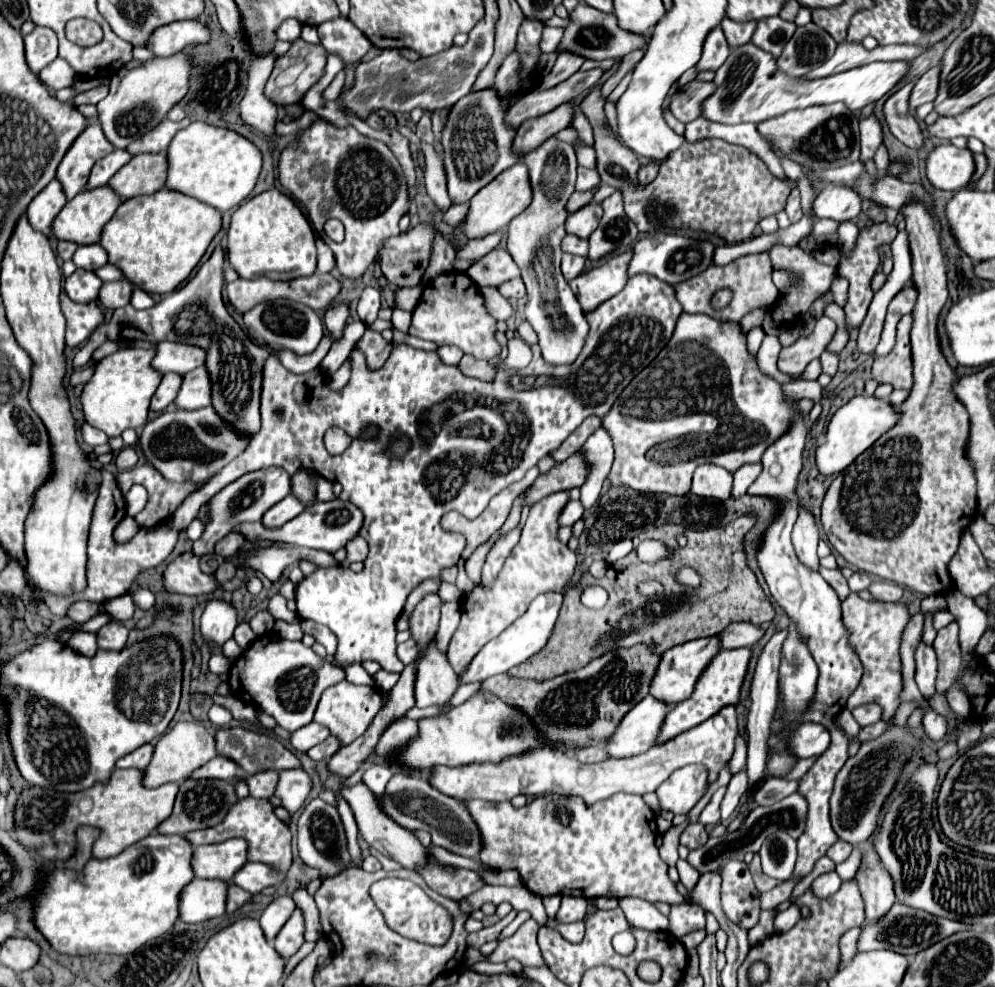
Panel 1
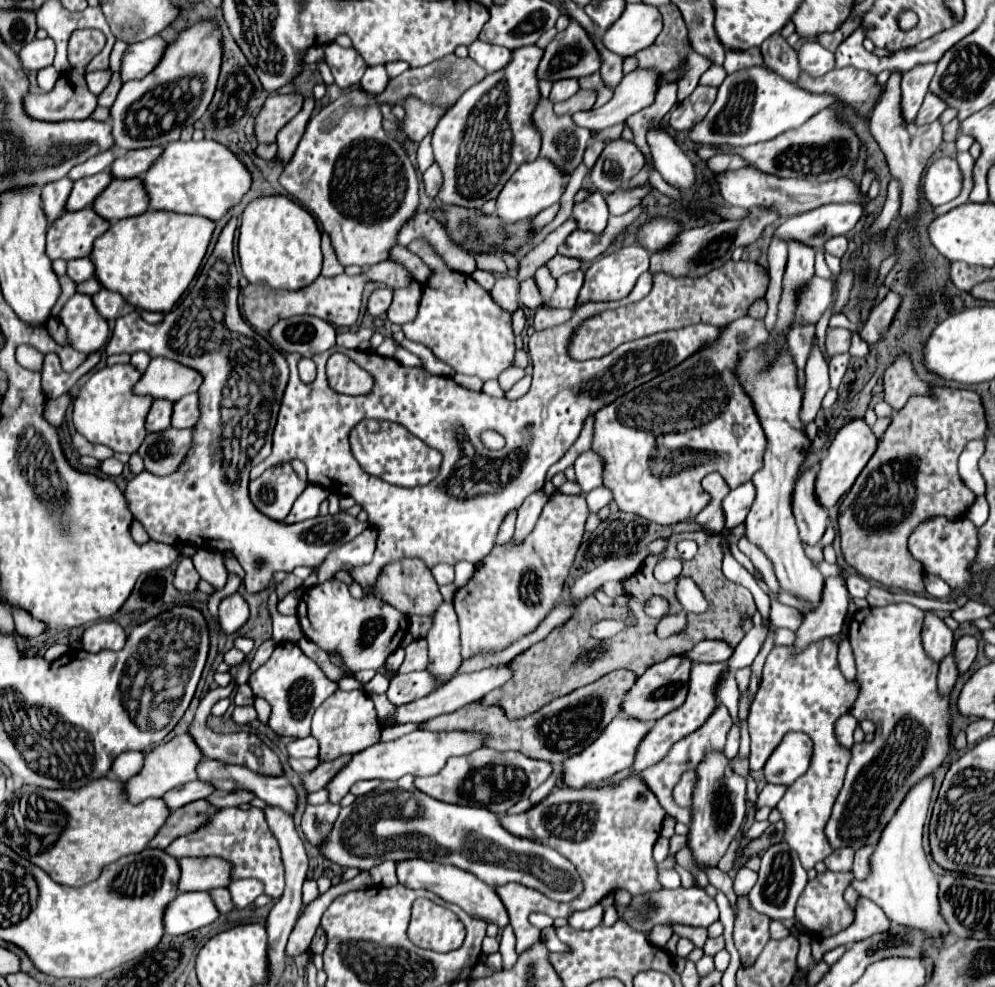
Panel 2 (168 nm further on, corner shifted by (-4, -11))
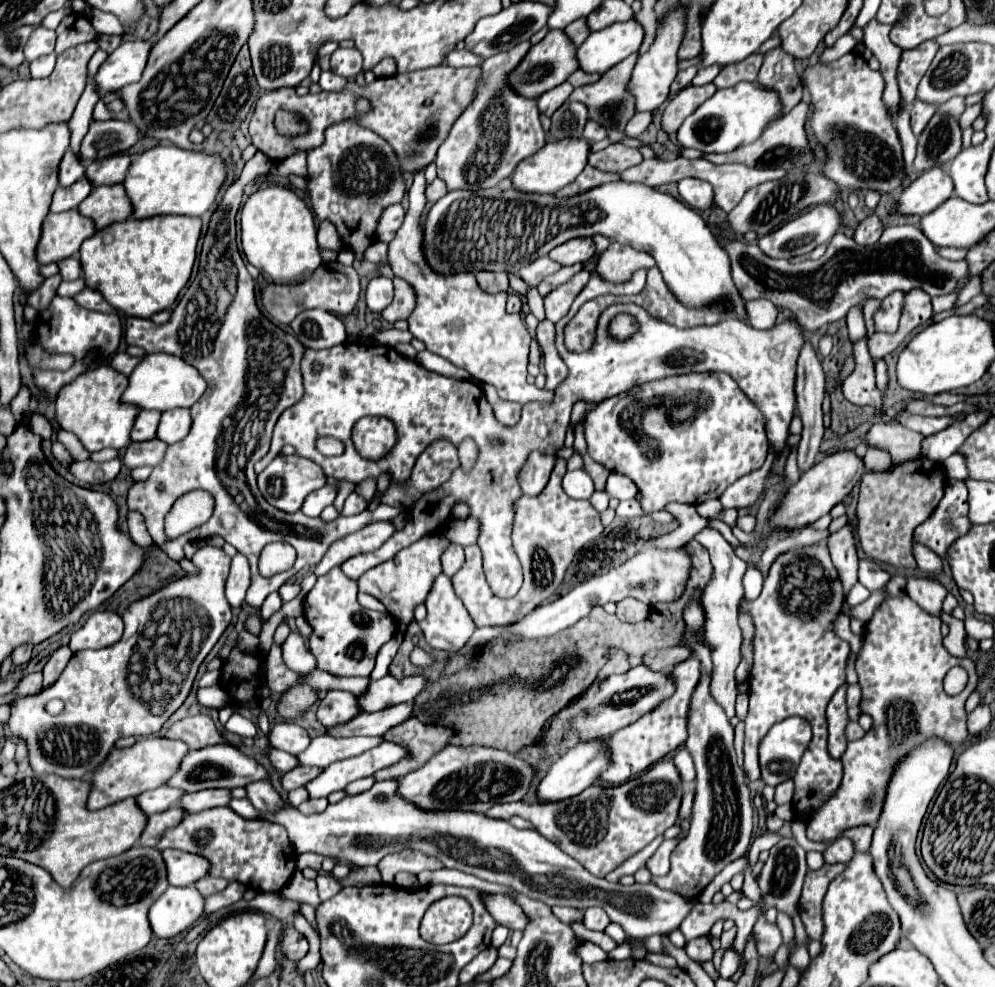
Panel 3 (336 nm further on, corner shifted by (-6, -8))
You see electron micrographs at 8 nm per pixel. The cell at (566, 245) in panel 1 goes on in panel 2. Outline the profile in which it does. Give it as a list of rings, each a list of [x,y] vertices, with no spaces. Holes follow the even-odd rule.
[[[554,255],[554,257],[548,261],[548,269],[552,271],[552,277],[554,277],[554,279],[558,279],[558,277],[564,275],[564,273],[578,271],[580,265],[582,265],[582,261],[570,259],[570,257],[564,257],[564,255]]]

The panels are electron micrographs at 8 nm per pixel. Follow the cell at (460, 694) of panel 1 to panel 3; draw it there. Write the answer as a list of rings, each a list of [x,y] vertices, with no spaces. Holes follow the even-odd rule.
[[[328,734],[316,736],[306,752],[298,754],[300,764],[326,768],[332,762],[358,756],[384,742],[384,736],[360,736],[360,738],[334,738]]]

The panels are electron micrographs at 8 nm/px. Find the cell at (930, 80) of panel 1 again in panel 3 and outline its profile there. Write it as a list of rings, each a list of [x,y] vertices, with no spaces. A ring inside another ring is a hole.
[[[916,100],[912,104],[912,112],[910,112],[912,120],[910,120],[910,124],[912,124],[912,130],[914,130],[916,136],[922,134],[922,130],[926,128],[926,124],[930,122],[930,118],[934,116],[936,110],[938,108],[934,104],[928,104],[928,102],[922,102],[922,100]]]

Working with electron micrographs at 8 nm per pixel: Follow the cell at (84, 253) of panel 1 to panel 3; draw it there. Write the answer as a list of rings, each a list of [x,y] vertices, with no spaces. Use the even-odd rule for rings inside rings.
[[[70,256],[60,262],[60,274],[64,280],[76,280],[82,276],[82,264],[76,256]]]

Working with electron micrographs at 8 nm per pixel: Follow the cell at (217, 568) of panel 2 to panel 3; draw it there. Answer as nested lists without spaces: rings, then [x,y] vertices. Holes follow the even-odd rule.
[[[208,544],[194,554],[192,562],[196,564],[196,568],[200,568],[200,576],[184,576],[182,580],[170,582],[166,588],[162,588],[162,592],[156,592],[154,596],[128,606],[122,616],[126,624],[122,640],[108,648],[76,652],[60,678],[50,688],[44,688],[38,694],[18,696],[10,702],[8,730],[14,738],[28,744],[30,768],[36,774],[56,774],[60,778],[78,780],[92,778],[92,774],[114,750],[114,742],[118,738],[156,736],[168,722],[168,718],[184,704],[200,664],[232,620],[232,610],[224,598],[224,582],[230,570],[230,558],[222,548]],[[136,650],[140,650],[142,654],[142,658],[138,660],[134,658]],[[52,698],[60,698],[64,702],[64,710],[56,716],[46,712],[46,702],[50,702]]]

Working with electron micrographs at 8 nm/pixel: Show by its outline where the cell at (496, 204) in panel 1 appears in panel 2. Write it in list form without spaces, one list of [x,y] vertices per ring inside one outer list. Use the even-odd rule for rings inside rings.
[[[538,157],[532,163],[524,163],[524,167],[518,167],[516,175],[512,175],[512,179],[508,179],[504,189],[500,191],[498,203],[496,203],[496,215],[504,223],[514,223],[518,219],[536,217],[542,209],[560,201],[566,189],[566,183],[568,183],[568,175],[564,175],[564,171],[560,171],[550,159]]]

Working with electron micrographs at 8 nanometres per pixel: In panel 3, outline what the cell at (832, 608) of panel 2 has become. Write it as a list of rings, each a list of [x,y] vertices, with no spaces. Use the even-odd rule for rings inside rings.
[[[844,526],[840,532],[828,536],[826,544],[828,544],[828,552],[830,552],[832,564],[838,572],[838,580],[842,584],[842,594],[844,594],[844,600],[846,600],[852,586],[858,582],[858,576],[856,576],[858,554],[856,554],[854,538],[852,538],[852,528]]]

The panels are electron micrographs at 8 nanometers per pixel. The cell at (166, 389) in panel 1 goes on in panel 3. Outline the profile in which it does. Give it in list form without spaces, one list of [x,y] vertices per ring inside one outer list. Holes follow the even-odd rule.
[[[142,410],[136,418],[136,424],[132,428],[132,440],[134,442],[144,442],[156,438],[156,428],[158,428],[160,412],[154,410]]]

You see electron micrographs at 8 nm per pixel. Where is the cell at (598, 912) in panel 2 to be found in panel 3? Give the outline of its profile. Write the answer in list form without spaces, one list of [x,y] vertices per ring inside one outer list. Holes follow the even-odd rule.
[[[586,908],[584,910],[584,926],[588,930],[604,930],[608,926],[610,918],[602,908]]]

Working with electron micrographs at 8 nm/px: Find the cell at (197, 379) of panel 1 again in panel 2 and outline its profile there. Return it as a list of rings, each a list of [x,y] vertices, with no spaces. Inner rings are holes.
[[[198,393],[186,395],[184,399],[180,399],[180,401],[172,407],[170,427],[176,427],[176,429],[192,429],[192,427],[196,425],[198,417],[200,417]]]

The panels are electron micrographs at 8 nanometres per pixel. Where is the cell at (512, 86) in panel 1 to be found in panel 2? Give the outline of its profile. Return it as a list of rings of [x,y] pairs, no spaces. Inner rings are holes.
[[[474,41],[472,45],[468,45],[468,57],[474,59],[480,67],[484,67],[488,73],[494,73],[510,61],[510,51],[500,45]]]

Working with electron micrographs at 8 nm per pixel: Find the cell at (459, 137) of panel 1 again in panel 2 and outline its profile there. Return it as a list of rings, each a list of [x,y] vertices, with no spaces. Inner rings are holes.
[[[528,45],[512,51],[512,59],[506,67],[486,75],[480,83],[476,83],[476,87],[464,91],[464,95],[456,101],[452,111],[448,111],[440,119],[438,127],[432,133],[432,149],[436,163],[444,173],[444,185],[438,193],[442,201],[470,209],[480,209],[482,203],[494,199],[502,191],[504,183],[512,177],[512,173],[522,163],[534,161],[538,157],[542,137],[532,123],[532,113],[536,109],[536,99],[540,99],[538,79],[536,79],[536,65],[540,57],[542,57],[542,49],[536,45]]]

